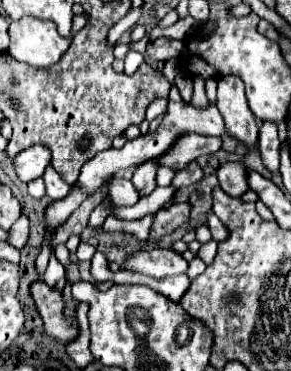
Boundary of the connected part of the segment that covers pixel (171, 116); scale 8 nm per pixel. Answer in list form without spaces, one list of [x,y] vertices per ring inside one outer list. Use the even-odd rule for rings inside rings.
[[[172,87],[170,89],[170,95],[168,95],[168,111],[160,123],[160,127],[152,133],[146,133],[146,135],[140,135],[138,139],[134,141],[126,141],[126,145],[122,149],[106,149],[98,155],[94,155],[90,161],[86,161],[82,165],[82,171],[78,175],[78,181],[74,183],[74,191],[70,191],[70,195],[66,195],[66,199],[58,199],[54,203],[50,203],[44,211],[44,221],[46,221],[46,231],[52,235],[56,231],[56,227],[60,223],[64,223],[76,209],[78,205],[90,197],[92,193],[96,193],[102,183],[106,183],[106,179],[110,179],[110,175],[116,175],[118,171],[124,171],[124,169],[130,169],[130,167],[136,167],[142,163],[142,159],[154,159],[162,153],[166,153],[182,135],[186,133],[198,133],[198,135],[222,135],[224,133],[224,119],[220,115],[220,111],[216,109],[216,105],[208,105],[204,109],[200,107],[194,107],[192,103],[186,103],[178,89]]]

